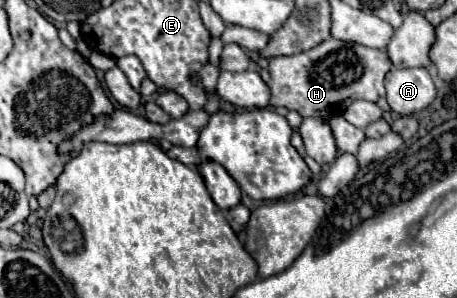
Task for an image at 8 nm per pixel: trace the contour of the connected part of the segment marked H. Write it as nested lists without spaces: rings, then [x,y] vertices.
[[[327,39],[317,47],[291,55],[269,59],[269,89],[271,107],[287,107],[297,111],[301,117],[333,117],[341,115],[343,109],[355,99],[377,101],[385,95],[383,79],[391,69],[391,61],[385,51],[363,47],[357,43]]]

